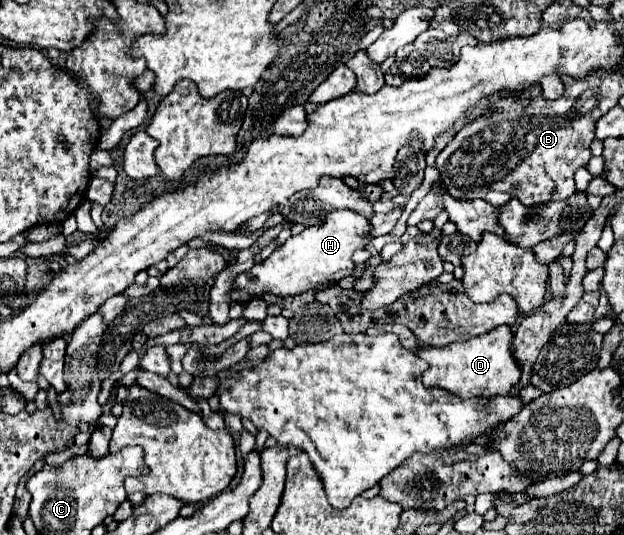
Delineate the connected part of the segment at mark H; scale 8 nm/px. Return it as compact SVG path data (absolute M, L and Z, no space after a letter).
M332 211L326 217L324 225L306 227L300 235L292 235L280 249L276 249L268 259L256 263L250 271L236 275L230 293L230 307L240 303L246 305L250 299L256 299L264 293L272 293L276 297L298 295L312 289L316 283L340 281L348 277L354 269L352 253L356 249L364 249L370 241L362 239L364 233L370 231L370 223L360 219L354 211Z

